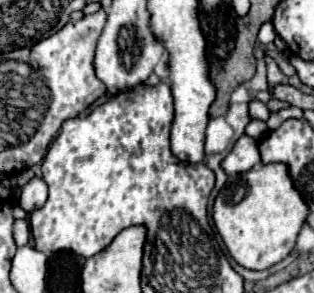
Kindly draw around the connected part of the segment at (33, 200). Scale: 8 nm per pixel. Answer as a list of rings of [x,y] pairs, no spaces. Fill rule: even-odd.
[[[34,178],[30,180],[22,192],[20,192],[20,198],[18,198],[18,204],[22,210],[26,210],[28,214],[32,214],[34,210],[42,208],[46,204],[46,198],[48,198],[48,186],[44,180],[40,178]]]

